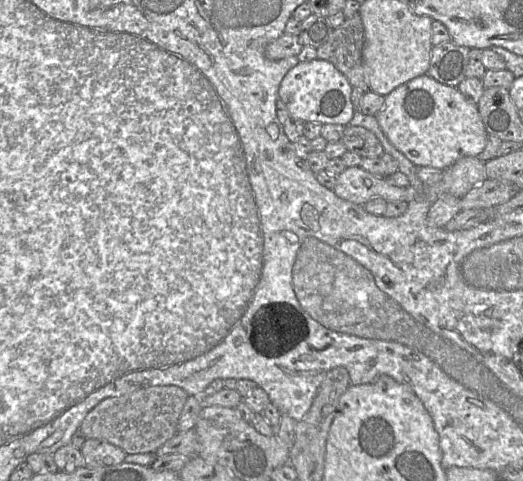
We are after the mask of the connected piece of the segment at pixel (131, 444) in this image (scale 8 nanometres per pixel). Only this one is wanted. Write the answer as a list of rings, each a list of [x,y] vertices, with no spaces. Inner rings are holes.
[[[170,385],[107,398],[86,415],[80,429],[86,439],[104,440],[127,454],[154,453],[178,432],[178,420],[188,396],[182,388]]]

